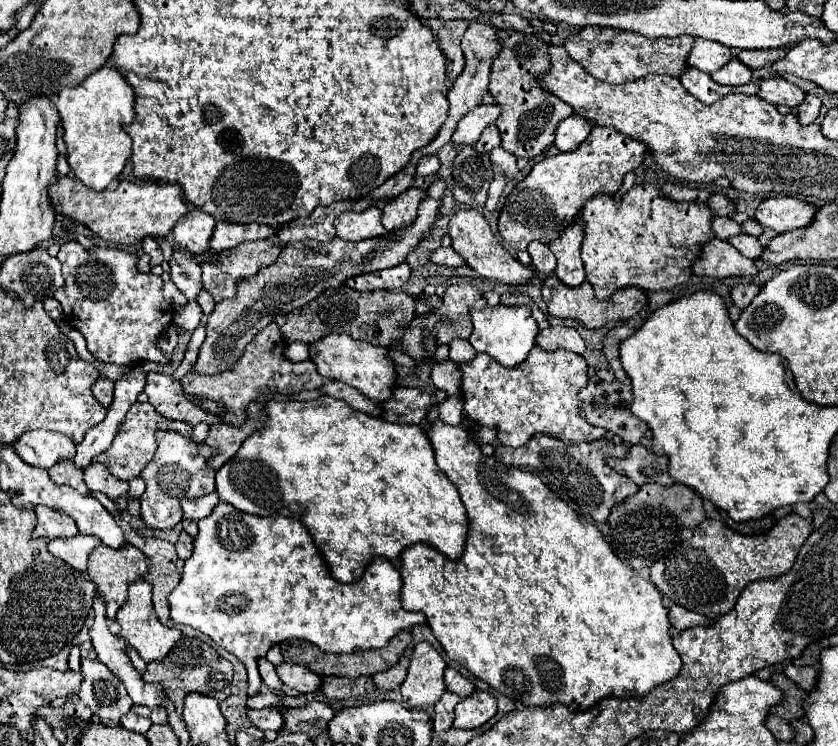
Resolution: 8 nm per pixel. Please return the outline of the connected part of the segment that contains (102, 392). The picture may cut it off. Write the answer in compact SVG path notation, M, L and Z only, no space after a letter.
M98 379L94 385L92 385L92 393L94 397L98 399L98 403L102 407L108 407L112 403L112 393L114 393L114 383L110 379Z

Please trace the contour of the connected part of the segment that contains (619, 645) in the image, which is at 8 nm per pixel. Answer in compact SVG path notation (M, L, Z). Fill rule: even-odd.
M436 421L428 431L428 437L432 441L434 453L436 453L436 463L438 467L450 477L450 481L458 487L462 503L466 505L468 511L468 521L470 521L470 531L466 539L466 549L462 553L462 559L450 561L436 549L430 549L424 543L416 543L408 547L402 557L400 557L400 573L402 573L402 607L406 611L418 611L426 615L426 621L446 651L446 655L468 669L474 677L482 679L488 683L492 689L498 693L506 695L512 701L520 701L524 707L548 707L554 703L562 703L572 711L588 711L594 703L606 697L618 697L618 699L632 699L632 697L646 697L654 687L672 681L678 677L682 669L682 661L672 647L672 637L670 637L670 619L668 619L668 609L662 605L662 595L660 591L646 579L642 579L638 573L634 573L628 565L624 565L610 545L604 541L604 535L598 531L596 525L588 523L584 517L580 517L566 501L558 499L536 473L528 473L522 469L508 469L502 463L498 463L492 457L484 457L480 453L480 447L476 441L470 439L470 433L464 427L452 427L444 425L442 421Z

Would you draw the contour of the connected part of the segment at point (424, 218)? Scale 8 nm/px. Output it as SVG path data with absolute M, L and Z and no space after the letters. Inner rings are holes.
M434 181L428 191L428 197L418 207L418 217L408 229L398 229L396 233L388 233L384 237L366 239L360 243L348 243L344 239L334 237L328 243L320 241L300 241L288 243L280 253L278 261L270 267L264 267L256 277L244 279L238 283L236 299L226 299L216 305L206 325L206 339L200 347L200 355L196 361L196 373L200 375L216 375L224 369L232 369L232 365L242 357L244 347L266 327L276 315L290 313L292 309L300 309L302 305L316 299L330 287L344 285L346 279L388 269L406 261L406 255L430 233L438 219L438 207L446 185L442 181Z

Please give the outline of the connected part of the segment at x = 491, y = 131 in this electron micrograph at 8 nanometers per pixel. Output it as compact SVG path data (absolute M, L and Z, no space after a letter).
M488 125L488 129L484 129L480 141L474 145L476 151L480 153L490 153L494 147L500 145L500 133L498 133L498 127L496 125Z

